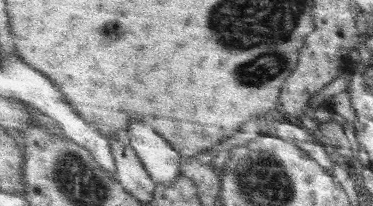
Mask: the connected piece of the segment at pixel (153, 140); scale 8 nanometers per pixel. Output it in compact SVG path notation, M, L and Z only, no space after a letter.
M134 121L130 127L132 147L145 162L146 170L158 184L170 185L179 176L182 157L170 147L162 135L158 135L152 125L144 121Z

